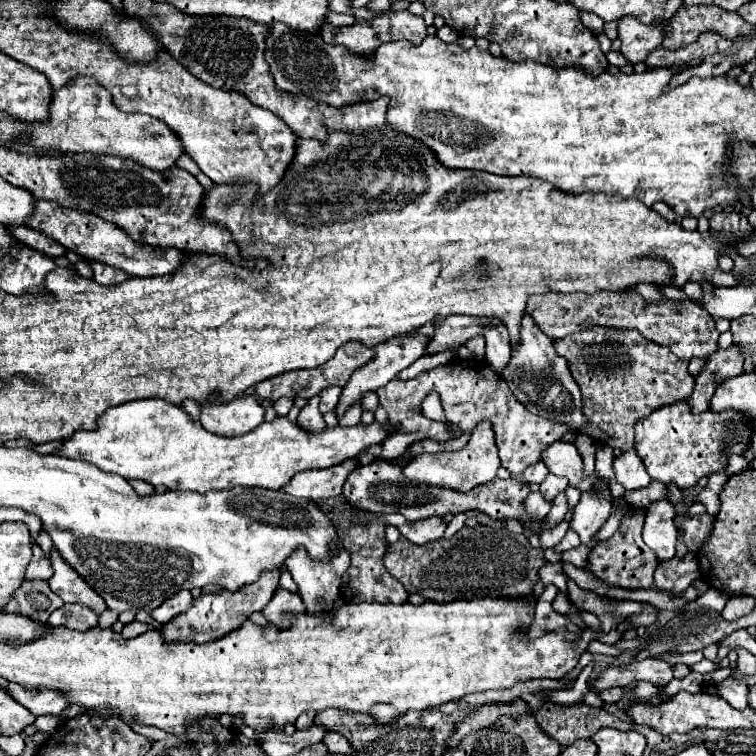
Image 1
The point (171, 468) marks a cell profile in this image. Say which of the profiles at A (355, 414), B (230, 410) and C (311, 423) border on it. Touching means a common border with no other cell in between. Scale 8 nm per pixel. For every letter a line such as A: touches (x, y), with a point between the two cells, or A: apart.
A: touches (349, 426)
B: touches (228, 437)
C: touches (310, 432)

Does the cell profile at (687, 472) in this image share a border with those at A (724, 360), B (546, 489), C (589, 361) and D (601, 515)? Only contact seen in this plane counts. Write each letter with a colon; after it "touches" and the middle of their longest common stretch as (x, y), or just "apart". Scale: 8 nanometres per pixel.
A: touches (694, 412)
B: apart
C: touches (649, 414)
D: apart

